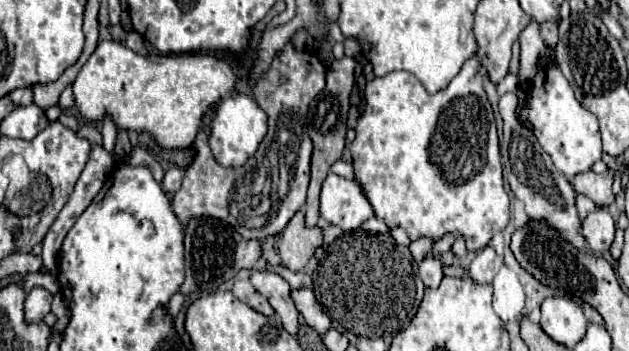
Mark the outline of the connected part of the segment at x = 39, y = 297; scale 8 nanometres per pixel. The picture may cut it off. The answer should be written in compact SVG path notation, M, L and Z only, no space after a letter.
M34 287L32 291L28 291L24 301L26 323L42 321L44 315L50 313L50 303L52 303L52 295L44 287Z

